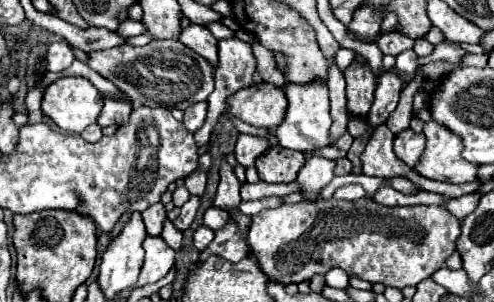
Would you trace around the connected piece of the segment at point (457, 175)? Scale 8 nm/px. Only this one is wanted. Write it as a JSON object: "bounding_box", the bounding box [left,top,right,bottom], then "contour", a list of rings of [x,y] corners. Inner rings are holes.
{"bounding_box":[416,121,478,183],"contour":[[[428,121],[424,125],[426,135],[426,153],[422,155],[416,171],[422,177],[446,183],[472,183],[476,181],[478,165],[466,161],[462,157],[462,139],[452,133],[448,127],[436,121]]]}

